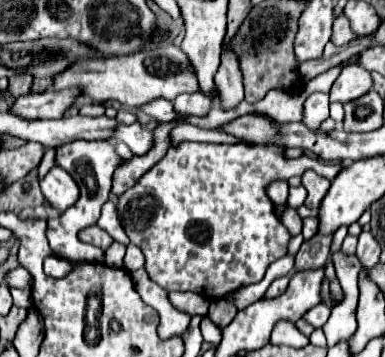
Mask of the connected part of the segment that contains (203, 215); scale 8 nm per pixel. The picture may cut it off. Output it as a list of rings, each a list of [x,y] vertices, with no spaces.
[[[184,141],[184,143],[176,145],[176,147],[170,147],[162,161],[158,161],[150,171],[146,171],[146,175],[142,175],[136,185],[132,185],[130,189],[126,189],[116,199],[118,215],[120,215],[120,221],[122,221],[122,227],[124,227],[126,235],[130,237],[130,243],[134,243],[134,245],[138,245],[142,249],[142,253],[146,257],[146,265],[144,267],[146,267],[150,279],[154,283],[158,283],[166,291],[194,291],[194,293],[206,295],[208,299],[222,299],[222,295],[228,293],[228,291],[236,291],[240,287],[244,287],[244,285],[262,281],[268,265],[286,255],[286,247],[288,247],[288,239],[290,239],[290,233],[280,223],[280,219],[274,215],[274,205],[272,205],[270,197],[266,195],[268,185],[274,183],[274,181],[288,181],[294,175],[302,175],[306,169],[318,171],[318,175],[324,175],[324,177],[332,179],[340,171],[340,167],[342,167],[342,165],[326,165],[326,163],[320,163],[318,159],[304,159],[304,157],[300,157],[300,159],[288,159],[284,155],[284,151],[286,151],[286,147],[280,147],[276,143],[244,143],[244,141],[240,141],[240,143],[232,143],[232,145],[226,145],[226,143],[214,145],[214,143]]]

